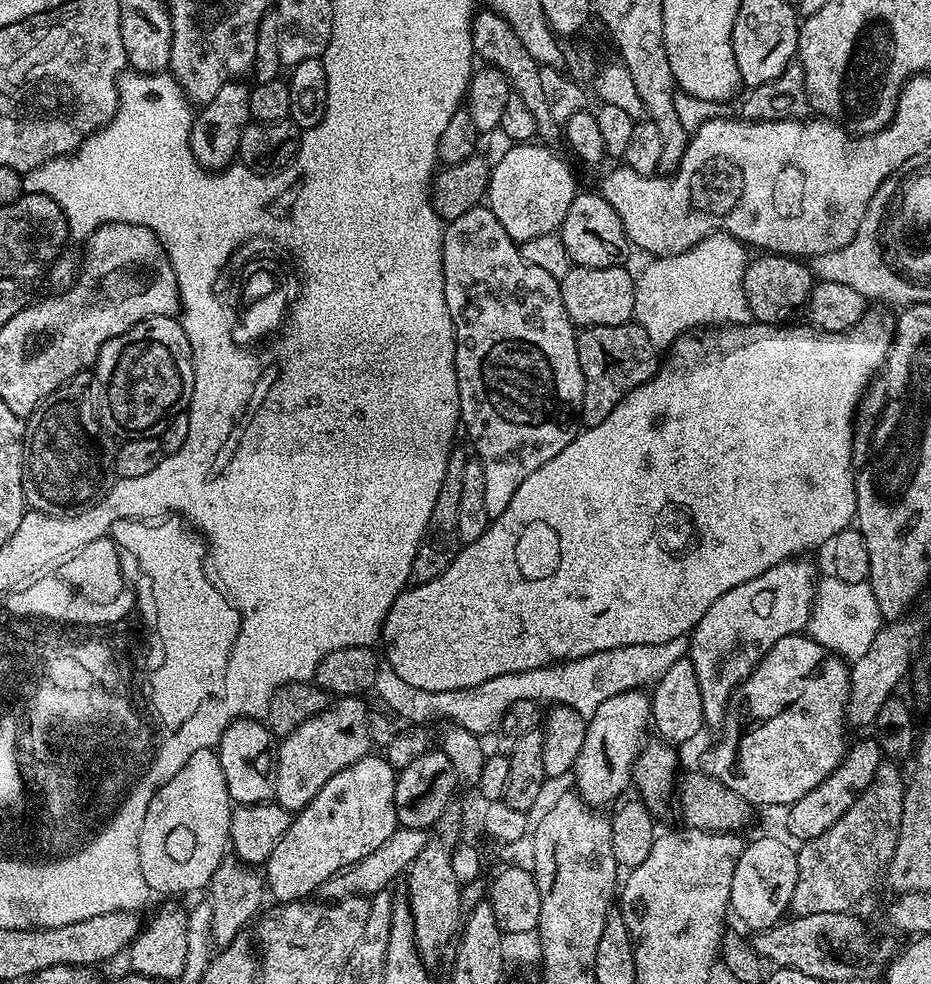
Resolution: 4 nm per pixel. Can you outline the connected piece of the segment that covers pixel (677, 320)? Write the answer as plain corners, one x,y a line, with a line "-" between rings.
715,232
699,240
690,250
673,256
653,259
635,277
634,310
635,323
646,330
646,338
657,350
671,349
672,344
685,332
703,329
705,326
731,326
747,324
752,320
744,293
744,275
750,263
750,252
739,240
725,232

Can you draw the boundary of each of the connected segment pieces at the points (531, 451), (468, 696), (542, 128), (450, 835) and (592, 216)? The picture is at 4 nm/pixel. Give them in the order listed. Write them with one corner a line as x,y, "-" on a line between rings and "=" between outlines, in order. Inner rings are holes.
477,206
466,210
466,214
447,221
444,229
444,297
446,298
446,310
450,310
450,322
454,326
456,335
456,377
458,378
458,398
460,399
460,419
463,431
468,431
472,439
472,448
475,459
482,466
482,474
486,474
486,514
489,518
501,516
514,499
514,493
518,486
538,470
538,466
546,466
554,454
562,454
566,446
575,438
578,425
581,423
580,407
582,406
582,394
584,393
584,379
582,378
582,366
578,362
578,350
576,349
577,329
571,318
566,314
566,306
562,306
562,290
560,281
551,276
542,266
529,264
527,255
518,247
517,241
502,230
502,222
494,218
491,208
=
679,636
670,642
616,647
614,650
596,651
580,659
547,664
535,670
498,675
480,686
467,687
464,690
436,692
408,685
395,673
388,660
382,658
376,664
373,691
395,717
408,721
408,724
424,726
438,719
460,725
476,735
486,736
486,733
494,732
499,727
506,710
520,701
564,704
584,717
590,717
602,703
617,694
655,685
662,674
666,674
674,666
674,662
685,659
690,651
691,639
688,636
=
480,10
472,18
472,50
477,57
480,56
485,65
502,70
506,74
508,85
512,88
512,95
522,98
526,102
526,107
530,114
534,114
537,133
542,137
557,135
558,121
550,114
550,106
546,106
546,93
542,90
542,74
540,73
542,65
526,51
526,46
522,46
518,34
497,12
491,10
=
456,802
449,804
439,822
434,825
434,831
429,835
422,852
414,858
406,871
406,879
408,878
406,899
414,914
414,938
420,951
420,957
429,966
435,966
439,962
444,947
448,943
451,945
457,939
458,929
462,924
460,902
462,886
458,878
454,878
454,862
452,861
452,855
458,843
456,835
460,832
458,804
=
596,190
574,197
558,235
562,246
566,246
569,261
582,268
619,268
629,263
628,255
634,252
634,245
622,226
622,218
618,218
614,206
610,206
610,202

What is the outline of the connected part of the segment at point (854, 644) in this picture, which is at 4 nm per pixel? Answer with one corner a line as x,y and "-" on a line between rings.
831,574
825,576
825,580
821,579
816,586
816,601
812,603
812,617
808,620
807,635
811,636
814,642
821,644
826,651
843,656
845,661
851,662
862,658
870,642
874,642
874,634
878,634
878,630
882,627
880,607
874,598
874,590
867,582
851,584
842,582
837,576

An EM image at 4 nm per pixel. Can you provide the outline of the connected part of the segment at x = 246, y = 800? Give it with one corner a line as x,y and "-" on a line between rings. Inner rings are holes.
236,718
225,724
224,732
220,735
218,755
222,762
222,774
226,774
226,790
233,805
266,804
275,797
274,735
266,723
256,718

